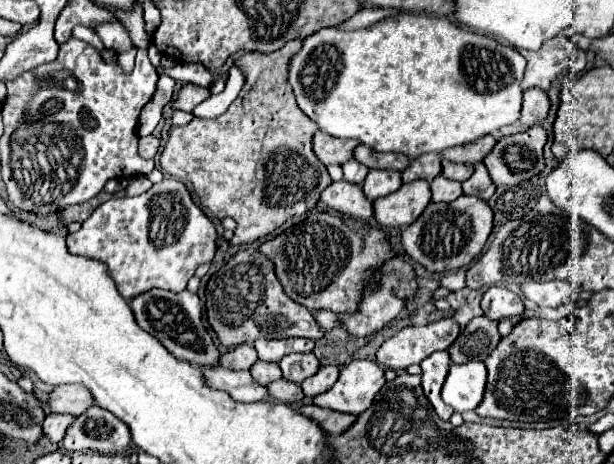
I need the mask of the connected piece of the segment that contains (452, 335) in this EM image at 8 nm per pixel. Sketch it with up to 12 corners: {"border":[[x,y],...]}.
{"border":[[450,318],[406,326],[380,346],[378,364],[420,364],[456,340]]}

